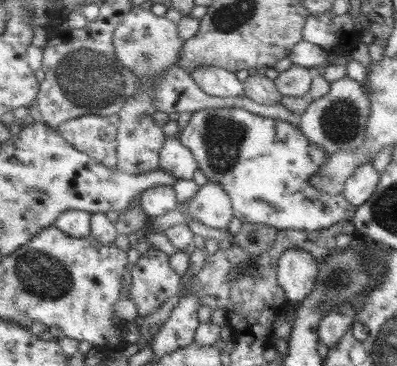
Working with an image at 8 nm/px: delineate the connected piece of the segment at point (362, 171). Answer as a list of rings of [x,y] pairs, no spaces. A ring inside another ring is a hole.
[[[369,162],[361,163],[343,183],[342,195],[351,206],[359,206],[371,196],[378,183],[378,176]]]

